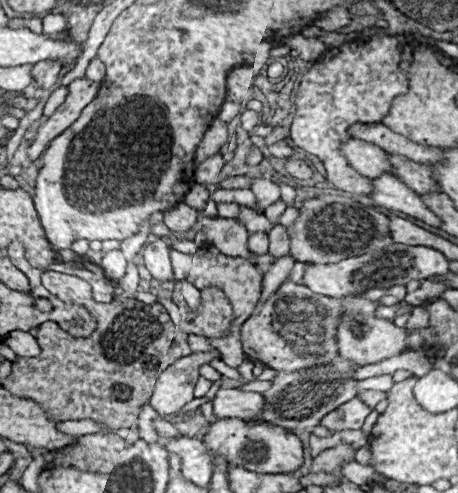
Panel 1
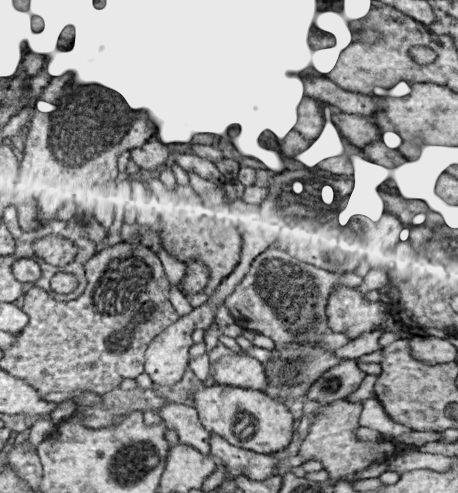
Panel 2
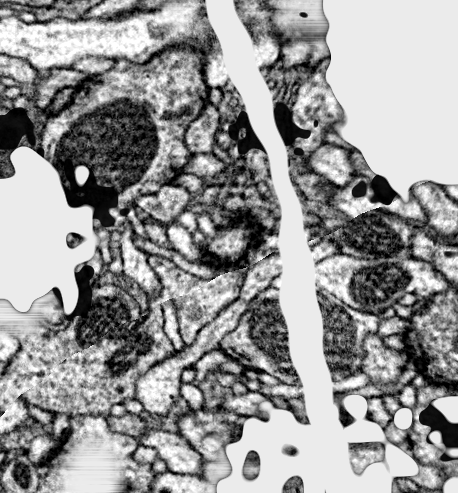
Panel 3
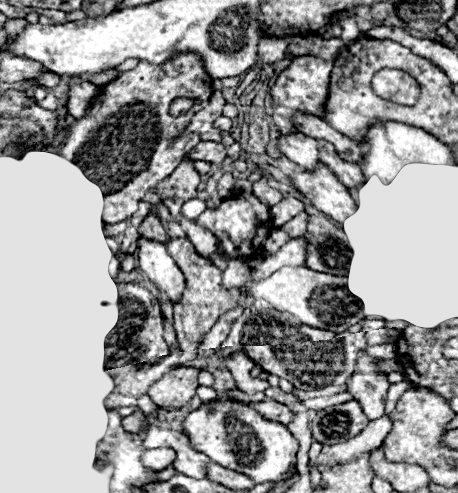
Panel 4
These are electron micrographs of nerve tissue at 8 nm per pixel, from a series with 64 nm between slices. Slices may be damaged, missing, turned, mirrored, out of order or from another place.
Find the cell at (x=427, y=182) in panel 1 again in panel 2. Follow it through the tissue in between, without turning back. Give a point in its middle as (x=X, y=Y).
(x=360, y=131)

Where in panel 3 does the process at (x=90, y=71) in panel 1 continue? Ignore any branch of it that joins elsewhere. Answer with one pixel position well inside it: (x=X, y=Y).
(x=93, y=67)

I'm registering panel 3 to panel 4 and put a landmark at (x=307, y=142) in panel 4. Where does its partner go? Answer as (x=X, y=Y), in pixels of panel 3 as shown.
(x=328, y=150)

